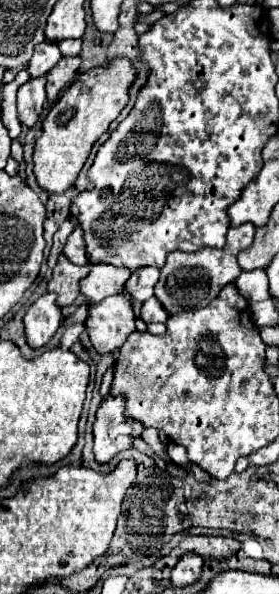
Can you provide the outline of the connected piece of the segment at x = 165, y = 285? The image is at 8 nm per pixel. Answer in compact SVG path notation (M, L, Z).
M243 223L239 227L229 227L227 243L223 249L203 247L195 253L171 251L171 255L167 255L165 265L161 267L161 279L155 287L155 297L163 303L163 307L167 307L167 311L171 311L171 315L205 307L207 303L211 303L211 299L215 299L219 295L219 291L227 283L233 283L241 275L241 269L237 263L237 253L247 249L253 243L254 235L255 225Z

